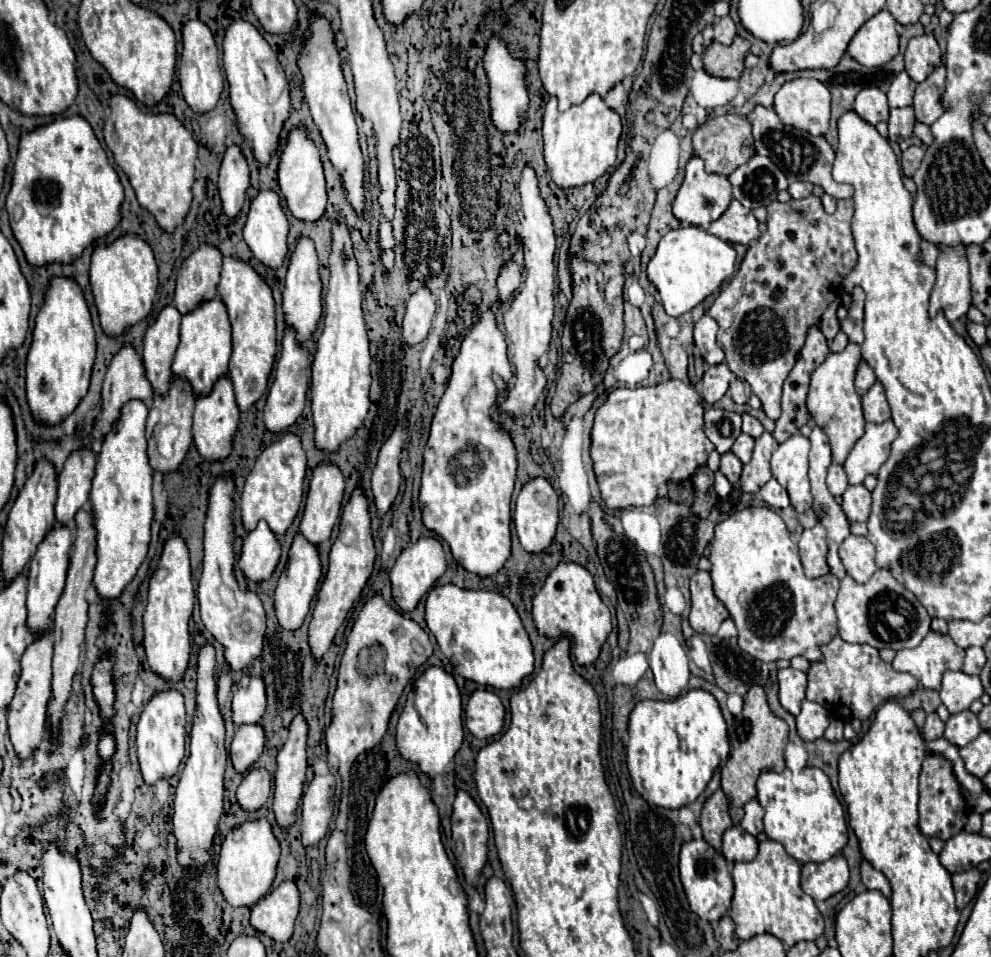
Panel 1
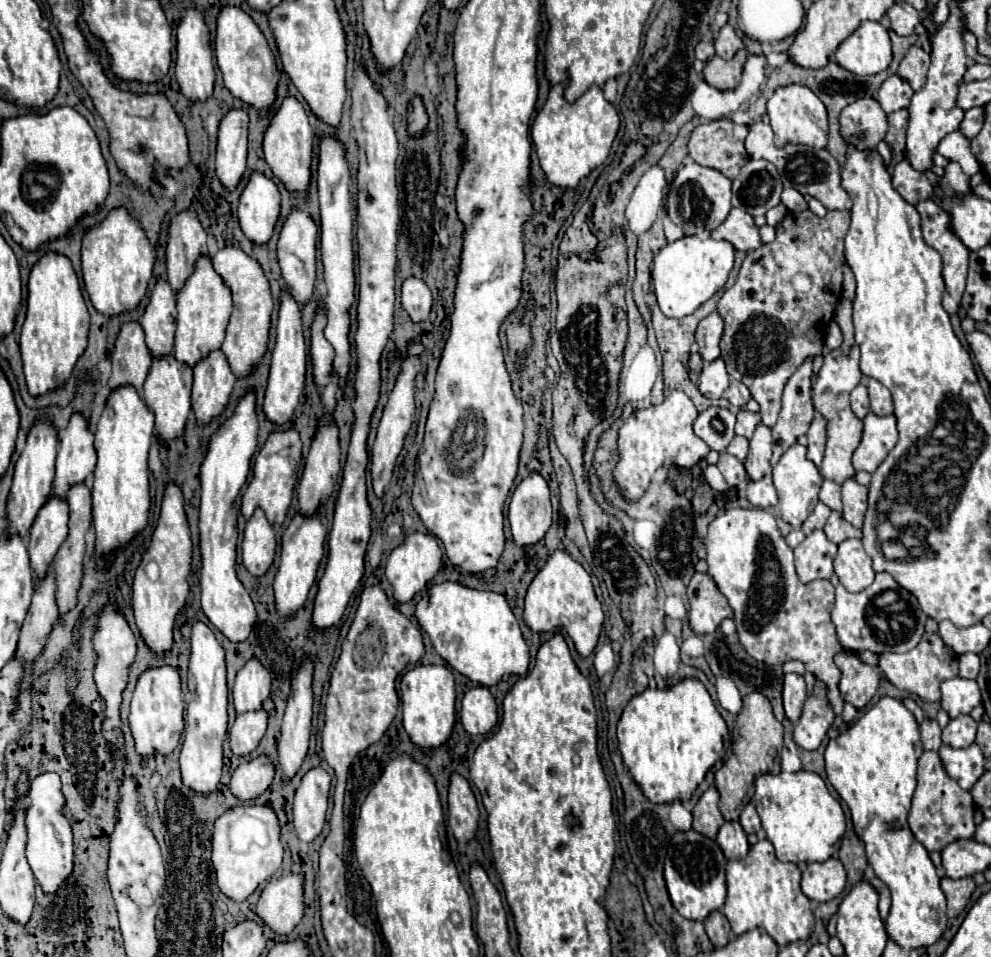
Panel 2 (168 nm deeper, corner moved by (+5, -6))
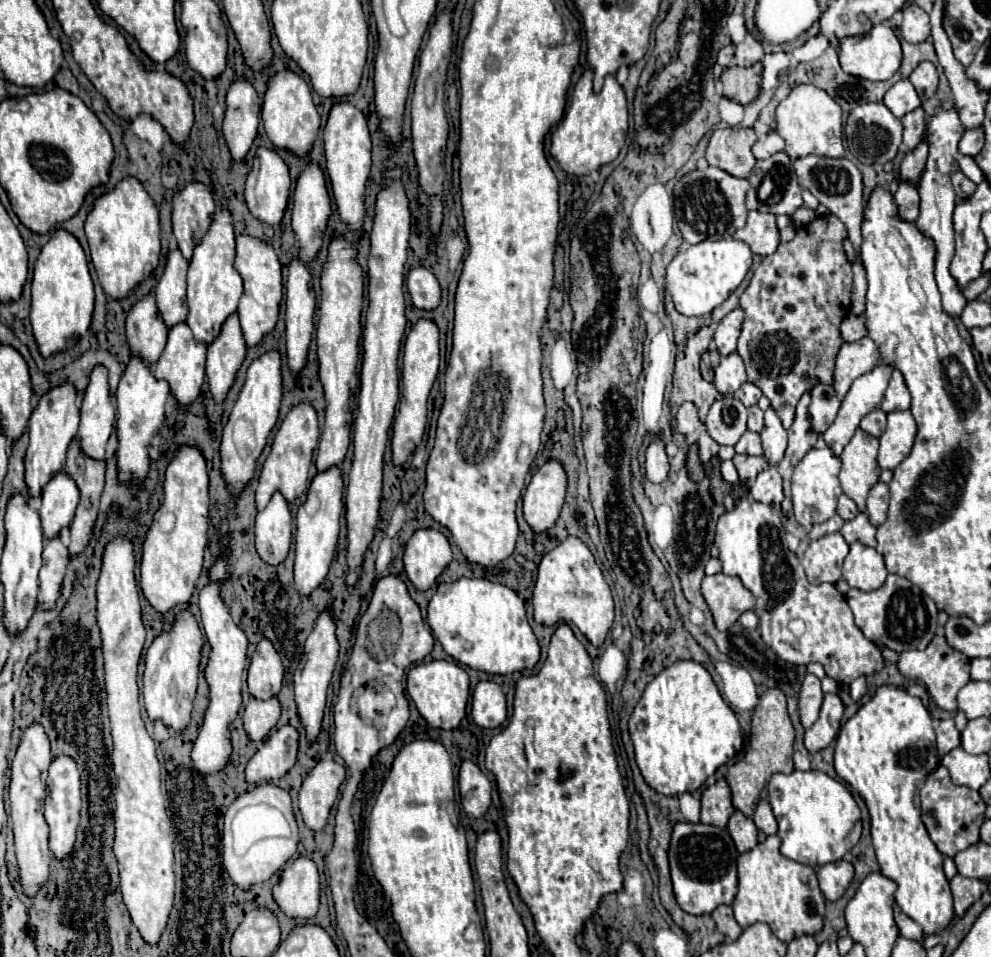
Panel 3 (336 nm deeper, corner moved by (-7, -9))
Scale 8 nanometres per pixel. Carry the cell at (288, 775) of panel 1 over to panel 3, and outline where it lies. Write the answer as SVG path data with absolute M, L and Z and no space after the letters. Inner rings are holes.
M321 612L311 636L305 642L305 654L303 654L299 668L295 672L295 702L297 702L301 724L305 728L305 738L309 740L309 744L313 744L321 732L327 688L329 688L329 682L333 676L337 654L339 654L339 644L335 638L335 624L333 624L329 612Z

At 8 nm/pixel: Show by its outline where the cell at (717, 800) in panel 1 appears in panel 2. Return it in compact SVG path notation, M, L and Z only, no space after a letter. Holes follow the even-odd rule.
M709 787L693 807L693 829L707 835L709 839L717 837L717 829L725 821L717 803L719 803L719 793L715 787Z

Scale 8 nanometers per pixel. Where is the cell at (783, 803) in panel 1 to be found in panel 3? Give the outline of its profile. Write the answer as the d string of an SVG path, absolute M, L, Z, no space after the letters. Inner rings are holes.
M791 772L791 774L773 774L769 780L769 804L779 822L781 854L807 864L823 866L837 862L849 852L861 838L861 812L857 802L845 784L829 778L825 772Z

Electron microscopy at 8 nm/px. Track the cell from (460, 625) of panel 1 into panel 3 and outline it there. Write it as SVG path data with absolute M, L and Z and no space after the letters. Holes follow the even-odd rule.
M483 578L439 584L427 606L427 624L449 656L473 670L505 676L533 670L539 662L539 642L527 622L523 600L503 584Z

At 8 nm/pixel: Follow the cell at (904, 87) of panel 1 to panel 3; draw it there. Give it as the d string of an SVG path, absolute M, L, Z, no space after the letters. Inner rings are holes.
M899 80L897 84L893 84L887 94L885 94L885 106L897 116L903 118L907 112L915 110L921 106L921 100L915 92L915 88L911 86L909 80Z

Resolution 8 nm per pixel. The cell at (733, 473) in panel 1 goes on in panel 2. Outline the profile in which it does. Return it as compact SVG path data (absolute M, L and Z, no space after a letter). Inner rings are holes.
M721 453L719 461L717 461L717 467L719 471L723 473L725 481L731 485L731 487L737 487L741 481L747 479L747 473L745 473L745 467L739 459L735 459L733 455L729 453Z

